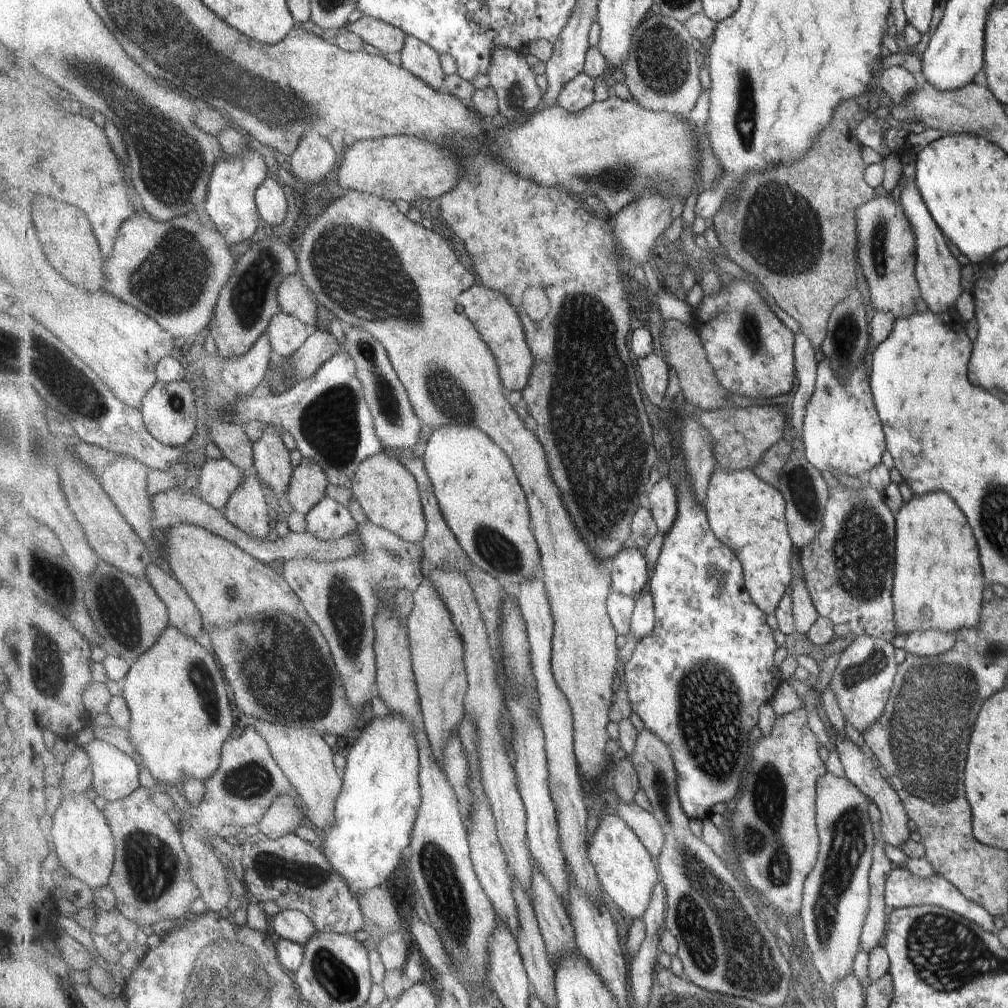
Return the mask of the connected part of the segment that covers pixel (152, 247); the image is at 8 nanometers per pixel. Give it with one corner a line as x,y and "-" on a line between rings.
137,216
127,219
118,234
115,250
107,260
107,280
105,290
123,298
123,302
143,310
147,316
154,318
167,332
175,338
189,338
199,334
213,321
216,305
222,288
230,281
234,273
235,258
229,250
230,244
219,230
203,226
193,216
175,218
171,222
157,222
149,216

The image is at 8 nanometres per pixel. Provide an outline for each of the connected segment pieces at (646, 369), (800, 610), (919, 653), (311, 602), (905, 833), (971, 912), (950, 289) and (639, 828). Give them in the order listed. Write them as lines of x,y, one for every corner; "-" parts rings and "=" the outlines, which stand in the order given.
651,353
649,356
638,357
645,394
651,398
653,404
661,404
667,394
669,386
669,366
660,353
=
793,556
794,577
790,584
792,599
794,602
794,617
796,630
802,636
807,637
811,625
817,620
818,614
811,602
811,593
806,585
806,572
798,556
=
935,629
920,633
915,631
905,637
902,649
907,655
913,657
936,657
952,649
954,634
953,632
942,633
=
372,521
367,522
367,524
357,524
356,529
359,530
358,537
364,547
363,554
329,562
297,557
283,564
282,574
286,581
290,583
291,588
302,599
307,612
318,623
319,628
325,635
333,654
333,663
342,678
350,703
358,713
368,716
371,698
379,692
376,686
378,667
374,649
374,642
376,641
374,620
380,610
378,592
381,589
390,593
393,590
409,589
414,593
421,586
423,579
430,576
433,564
427,558
421,543
403,540
391,531
377,526
=
835,736
834,747
837,751
841,766
844,770
844,777
858,787
859,792
864,794
866,798
873,802
880,812
879,828
877,833
879,838
891,846
898,846
904,841
911,838
910,832
907,830
907,815
905,814
903,805
897,796
897,793
889,786
884,779
882,772
873,767
870,758
864,756
859,747
856,747
849,739
842,739
=
897,866
895,869
890,870
887,875
884,884
884,903
888,910
907,909
909,907
920,907
921,905
941,907
970,920
985,932
996,934
992,916
978,904
963,898
963,895
959,894
959,891
948,880
939,875
933,874
929,878
918,879
908,870
=
903,153
899,156
902,166
901,177
905,179
905,184
900,192
898,203
905,213
906,219
909,221
914,243
916,246
914,258
914,277
918,286
920,298
922,298
929,311
936,315
940,315
949,309
955,310
955,302
963,291
959,278
961,278
957,259
949,253
945,245
944,236
939,227
933,222
931,215
925,208
920,194
914,183
914,162
916,157
914,154
=
621,801
616,812
635,831
635,834
638,834
647,850
650,850
650,853
657,860
665,846
666,836
655,815
649,814
636,803
628,805

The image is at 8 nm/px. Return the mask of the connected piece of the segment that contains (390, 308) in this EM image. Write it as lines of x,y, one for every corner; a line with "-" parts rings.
349,189
343,197
335,199
327,204
326,209
320,214
320,216
309,222
309,225
302,234
302,243
300,246
300,253
298,254
298,263
300,268
300,276
304,280
307,288
311,290
316,300
339,319
339,321
345,321
353,327
359,327
363,330
372,334
385,348
391,362
393,363
394,369
397,371
403,386
407,389
411,404
413,405
414,411
417,416
421,418
425,426
430,427
431,430
441,429
449,425
473,425
479,427
485,434
488,434
509,456
512,465
518,474
519,482
522,483
523,490
526,491
528,503
530,506
533,529
535,538
538,539
539,548
542,554
542,564
544,581
548,590
548,597
550,598
550,605
552,608
552,615
554,616
554,637
553,637
553,660
552,669
554,672
555,680
559,685
559,688
563,691
563,694
569,699
572,715
574,718
574,753
576,761
581,772
582,777
590,783
597,784
605,773
611,770
613,759
616,756
607,754
607,742
611,740
609,732
607,732
607,726
611,722
610,712
614,705
614,692
613,692
613,678
618,676
617,673
617,634
618,631
614,627
614,623
611,620
610,614
608,613
607,601
610,593
613,591
612,582
613,579
610,575
610,570
607,570
607,566
604,563
598,564
598,559
594,558
591,554
589,546
580,537
577,527
574,525
573,519
565,504
561,506
561,496
559,496
559,490
551,478
551,472
549,472
549,464
547,464
547,454
541,446
541,442
537,440
537,436
525,428
525,424
517,412
511,408
509,400
506,397
506,390
502,383
502,376
496,361
495,355
493,354
490,346
483,340
483,337
479,334
478,328
475,326
471,319
467,320
468,316
461,316
457,312
457,304
455,304
455,298
459,294
463,294
467,288
473,286
473,274
459,262
455,250
447,244
447,240
443,236
439,236
437,232
429,232
427,228
423,228
419,223
412,222
407,218
405,214
402,214
397,210
397,206
393,204
393,201
379,198
375,195
367,193
360,193

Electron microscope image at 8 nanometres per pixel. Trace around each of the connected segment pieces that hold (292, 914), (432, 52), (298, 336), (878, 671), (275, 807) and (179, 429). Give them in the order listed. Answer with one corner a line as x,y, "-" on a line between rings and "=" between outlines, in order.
281,910
273,919
276,938
287,939
305,946
318,931
313,921
301,911
=
407,35
406,45
401,52
401,66
430,84
435,90
443,92
446,71
442,67
440,53
416,36
=
279,313
272,318
267,334
276,359
293,356
312,334
312,329
297,317
=
855,637
843,652
837,654
838,660
829,678
829,686
836,698
842,717
860,733
869,728
882,713
891,688
896,663
893,659
891,642
877,637
=
283,795
275,799
257,827
269,838
278,839
304,826
305,818
296,800
292,796
=
172,357
162,358
156,368
158,381
143,399
141,412
146,422
147,430
151,431
159,442
170,447
182,448
195,434
197,420
197,400
199,394
194,382
184,382
185,368

